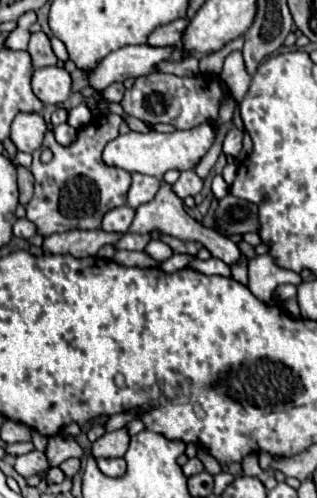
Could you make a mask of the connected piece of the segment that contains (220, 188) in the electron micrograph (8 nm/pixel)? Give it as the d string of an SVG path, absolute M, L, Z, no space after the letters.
M216 175L213 178L211 190L217 200L222 199L229 193L229 186L226 184L222 175Z

